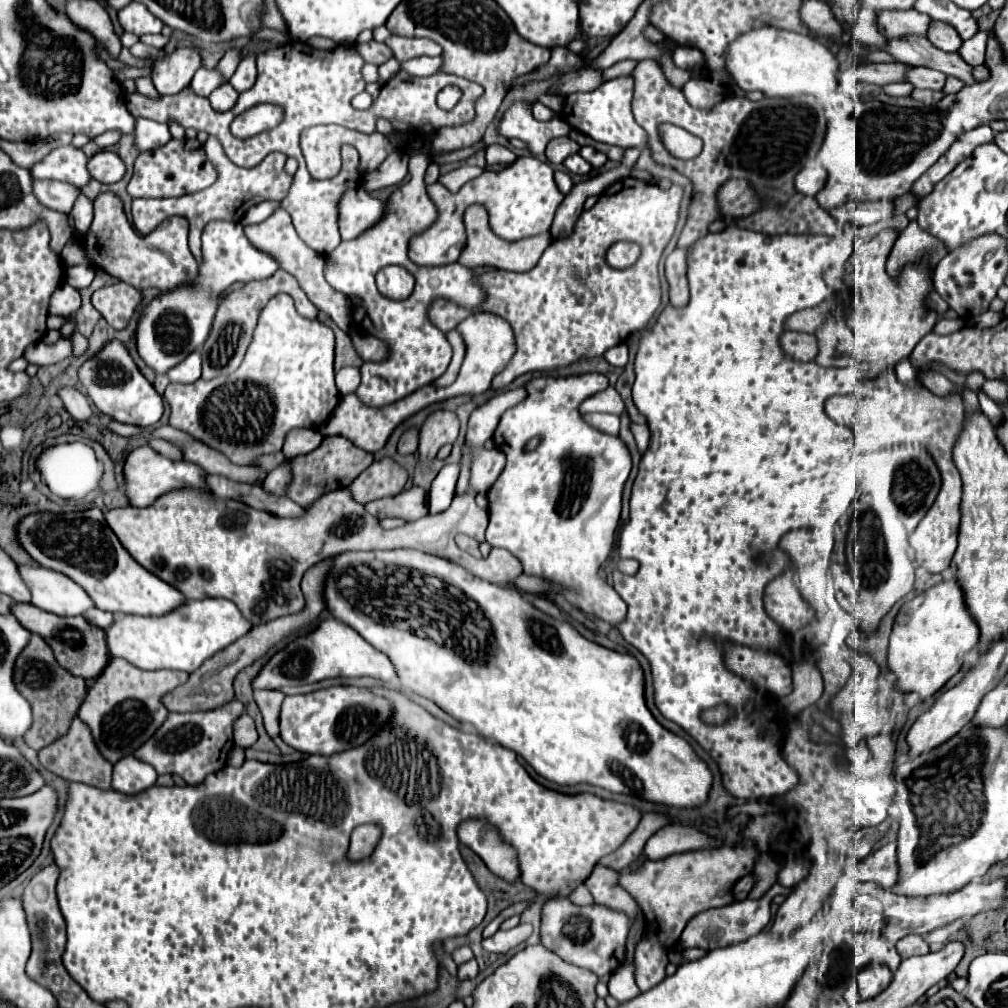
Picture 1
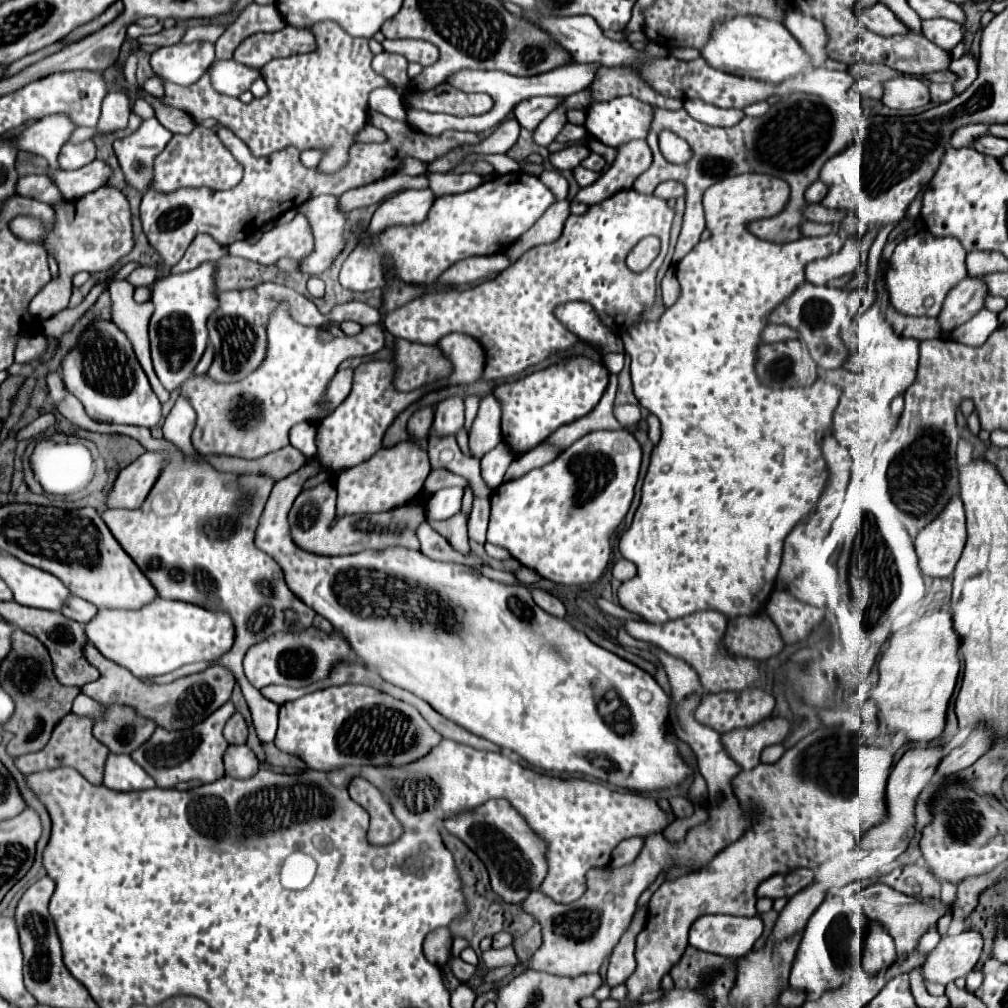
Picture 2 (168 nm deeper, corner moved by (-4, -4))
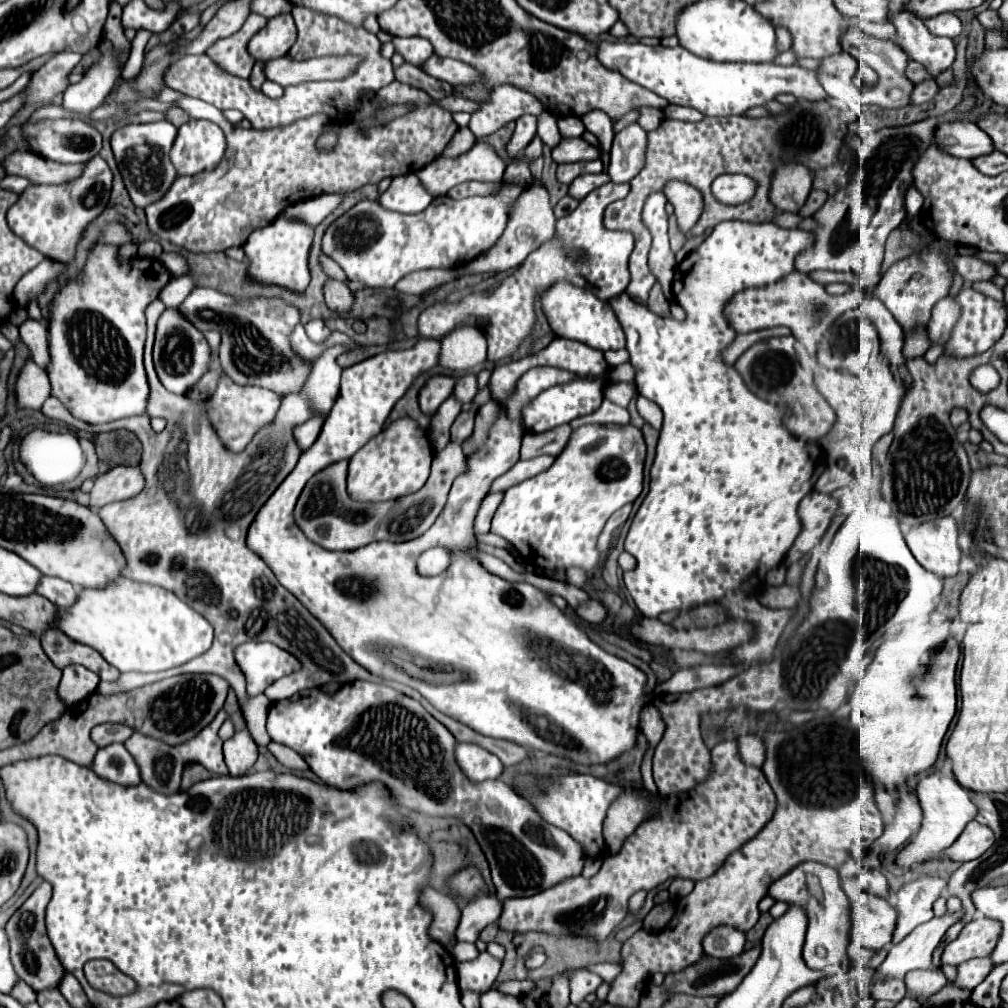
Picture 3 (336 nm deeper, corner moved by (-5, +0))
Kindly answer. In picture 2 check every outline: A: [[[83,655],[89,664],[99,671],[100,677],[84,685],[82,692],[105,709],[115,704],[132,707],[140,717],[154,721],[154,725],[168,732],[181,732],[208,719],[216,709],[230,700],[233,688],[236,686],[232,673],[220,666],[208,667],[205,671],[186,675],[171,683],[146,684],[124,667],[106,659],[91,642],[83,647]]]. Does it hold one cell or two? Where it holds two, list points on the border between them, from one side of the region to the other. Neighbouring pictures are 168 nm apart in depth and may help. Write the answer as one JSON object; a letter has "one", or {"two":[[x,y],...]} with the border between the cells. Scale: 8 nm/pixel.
{"A":"one"}

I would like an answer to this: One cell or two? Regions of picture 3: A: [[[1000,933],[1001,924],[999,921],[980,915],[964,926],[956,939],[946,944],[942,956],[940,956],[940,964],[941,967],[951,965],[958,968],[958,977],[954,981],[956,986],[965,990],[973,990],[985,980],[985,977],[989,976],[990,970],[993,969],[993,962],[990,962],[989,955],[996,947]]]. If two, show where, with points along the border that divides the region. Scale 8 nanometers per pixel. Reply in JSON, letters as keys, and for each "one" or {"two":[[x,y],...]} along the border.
{"A":{"two":[[988,958],[970,958],[963,961],[957,967]]}}

